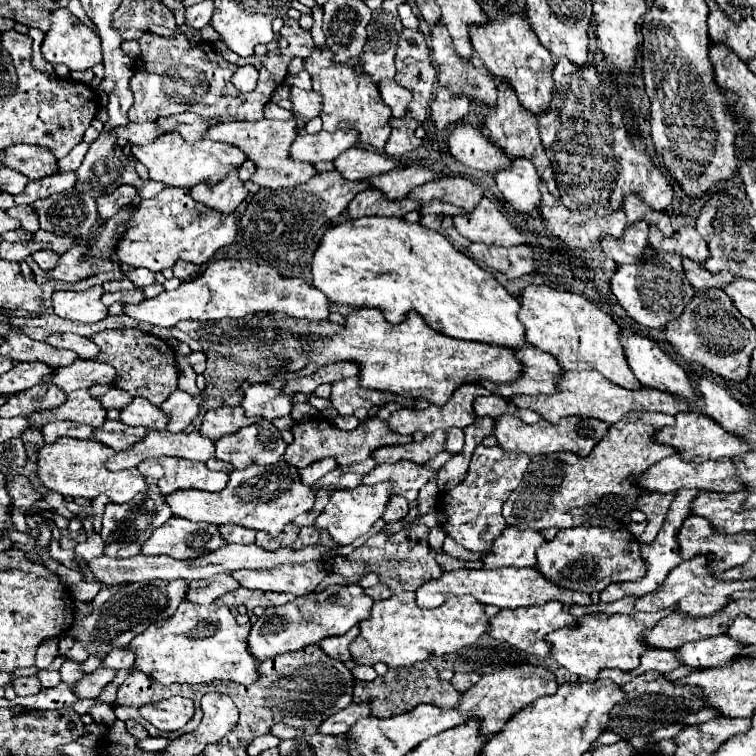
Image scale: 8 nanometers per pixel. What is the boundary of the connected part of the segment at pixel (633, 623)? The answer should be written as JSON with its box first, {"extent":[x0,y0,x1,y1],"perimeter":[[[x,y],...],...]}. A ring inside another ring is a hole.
{"extent":[548,610,668,680],"perimeter":[[[668,610],[656,614],[588,614],[580,618],[580,626],[576,630],[556,630],[548,634],[548,642],[552,642],[552,658],[572,674],[578,674],[582,680],[598,680],[600,672],[606,668],[630,672],[640,666],[640,656],[652,650],[652,646],[646,640],[642,640],[642,634],[654,628],[666,614]]]}

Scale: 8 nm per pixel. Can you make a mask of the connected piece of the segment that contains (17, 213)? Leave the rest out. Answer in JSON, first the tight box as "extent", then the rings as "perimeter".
{"extent":[8,204,40,232],"perimeter":[[[22,204],[22,206],[14,206],[8,210],[8,214],[12,218],[18,218],[22,222],[22,228],[26,228],[28,232],[36,232],[40,230],[40,222],[38,222],[38,214],[32,206],[28,204]]]}

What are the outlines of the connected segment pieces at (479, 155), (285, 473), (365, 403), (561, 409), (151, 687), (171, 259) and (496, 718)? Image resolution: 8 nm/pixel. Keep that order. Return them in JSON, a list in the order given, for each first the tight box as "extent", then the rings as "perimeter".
[{"extent":[448,124,510,174],"perimeter":[[[458,124],[448,138],[448,146],[456,160],[490,174],[508,166],[510,162],[510,158],[504,150],[500,150],[500,146],[492,144],[480,132],[480,128],[474,128],[470,124]]]},{"extent":[166,460,316,538],"perimeter":[[[278,460],[270,466],[250,466],[246,470],[234,470],[230,474],[230,482],[220,492],[202,492],[202,490],[188,489],[178,490],[176,494],[166,496],[168,506],[172,508],[174,516],[188,518],[188,520],[200,520],[200,522],[212,522],[212,524],[226,524],[234,522],[244,528],[252,530],[266,530],[276,538],[282,528],[292,522],[302,512],[312,510],[312,504],[316,500],[316,492],[302,484],[298,468],[290,466],[284,460]]]},{"extent":[330,378,404,414],"perimeter":[[[346,378],[346,380],[338,380],[336,384],[332,384],[332,396],[330,402],[332,406],[342,414],[354,414],[354,410],[358,408],[372,408],[372,406],[382,406],[386,402],[394,402],[394,400],[404,400],[398,394],[388,394],[382,390],[370,390],[370,388],[362,388],[358,378]]]},{"extent":[510,370,686,424],"perimeter":[[[582,370],[582,372],[566,372],[560,380],[560,390],[556,394],[536,394],[536,396],[512,396],[510,398],[520,408],[530,408],[542,414],[548,422],[558,422],[566,416],[592,416],[606,424],[614,424],[622,420],[630,410],[650,410],[650,412],[664,412],[676,416],[678,412],[686,410],[686,400],[680,396],[672,396],[668,392],[660,392],[656,388],[640,388],[640,390],[626,390],[608,378],[604,378],[596,370]]]},{"extent":[114,670,220,736],"perimeter":[[[134,670],[124,680],[124,684],[118,688],[118,698],[114,702],[114,712],[120,720],[130,720],[132,718],[132,720],[140,722],[150,734],[158,736],[160,732],[150,722],[140,718],[140,712],[138,712],[140,706],[178,694],[178,696],[192,698],[196,708],[198,708],[200,698],[206,692],[218,692],[216,686],[220,686],[220,680],[210,682],[210,684],[168,684],[168,686],[164,686],[160,682],[154,682],[148,674],[142,674],[140,670]]]},{"extent":[116,186,238,272],"perimeter":[[[168,186],[150,200],[140,200],[136,204],[136,214],[132,216],[126,236],[116,248],[116,258],[130,266],[142,266],[152,272],[172,268],[176,260],[188,260],[192,264],[206,264],[210,256],[238,238],[238,216],[222,214],[202,202],[194,202],[188,188]]]},{"extent":[458,664,558,734],"perimeter":[[[516,664],[516,666],[506,666],[500,670],[494,670],[490,674],[484,674],[478,684],[474,684],[468,692],[464,692],[464,698],[460,700],[458,710],[472,710],[474,716],[484,718],[482,722],[482,734],[494,734],[500,732],[508,720],[520,712],[524,706],[534,704],[538,698],[546,694],[554,694],[558,688],[556,676],[546,670],[544,666],[532,666],[532,664]]]}]

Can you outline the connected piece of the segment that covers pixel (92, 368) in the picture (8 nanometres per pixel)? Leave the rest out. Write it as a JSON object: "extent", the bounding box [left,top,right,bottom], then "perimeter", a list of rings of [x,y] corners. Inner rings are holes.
{"extent":[52,360,116,394],"perimeter":[[[76,360],[74,364],[54,370],[52,384],[62,388],[66,394],[88,388],[94,384],[110,384],[116,380],[116,370],[108,366],[106,362],[88,362],[88,360]]]}

